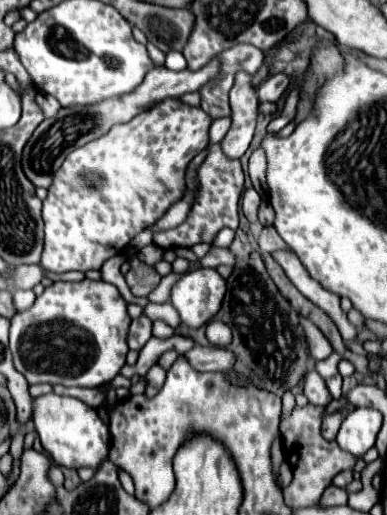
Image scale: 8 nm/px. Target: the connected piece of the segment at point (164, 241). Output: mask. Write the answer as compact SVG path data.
M208 145L208 157L198 169L200 179L200 191L196 195L196 201L186 217L186 221L174 229L162 231L154 235L154 243L162 249L170 247L192 247L196 243L208 243L212 245L216 233L224 227L236 229L238 227L238 201L244 189L244 173L238 159L226 159L220 145Z

